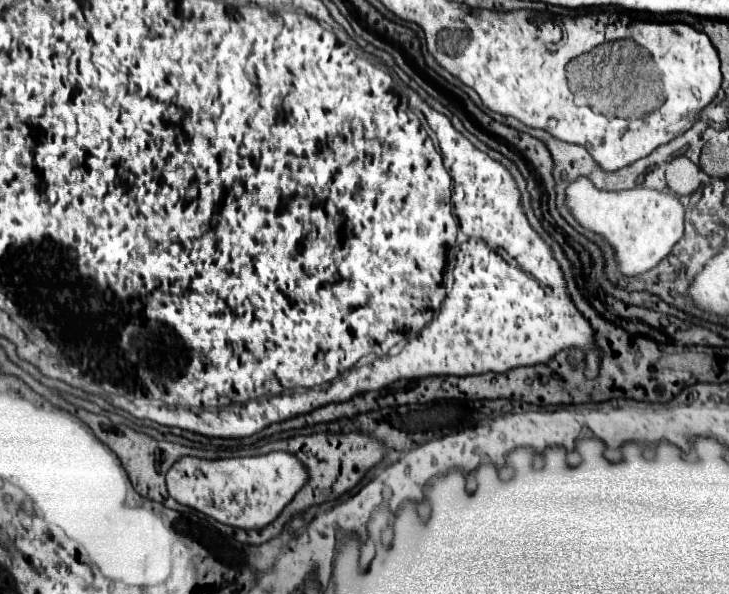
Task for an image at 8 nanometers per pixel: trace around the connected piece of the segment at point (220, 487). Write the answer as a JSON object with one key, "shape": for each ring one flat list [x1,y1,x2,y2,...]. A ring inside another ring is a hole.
{"shape":[[271,451,259,457,231,459,199,459,181,457,167,471,169,495,187,507,193,507,219,523,239,529,263,529,293,501,307,485,309,471,297,455,287,451]]}

